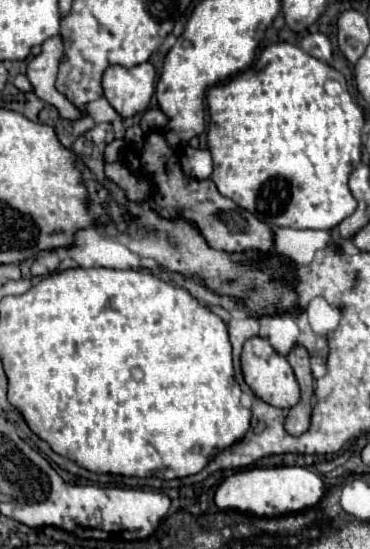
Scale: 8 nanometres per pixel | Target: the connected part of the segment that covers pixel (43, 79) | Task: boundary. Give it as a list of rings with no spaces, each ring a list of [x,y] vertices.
[[[56,35],[42,43],[42,53],[30,61],[26,75],[30,83],[34,85],[34,93],[40,99],[54,105],[62,117],[76,119],[82,115],[82,109],[74,107],[64,95],[56,91],[56,75],[58,75],[60,57],[62,57],[62,39],[60,35]]]

